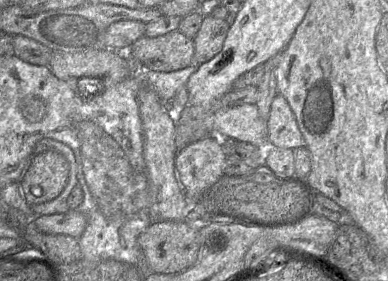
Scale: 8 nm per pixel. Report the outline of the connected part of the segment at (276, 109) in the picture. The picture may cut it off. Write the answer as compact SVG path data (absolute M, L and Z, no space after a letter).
M277 94L272 102L268 125L268 146L295 149L306 147L296 116L282 95Z

